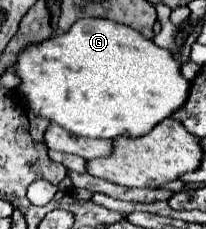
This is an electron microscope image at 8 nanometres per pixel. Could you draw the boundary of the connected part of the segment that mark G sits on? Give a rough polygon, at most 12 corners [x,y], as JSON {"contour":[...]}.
{"contour":[[108,19],[24,49],[16,93],[82,137],[148,135],[190,89]]}

